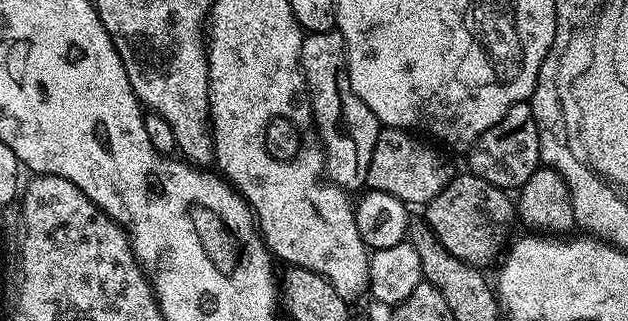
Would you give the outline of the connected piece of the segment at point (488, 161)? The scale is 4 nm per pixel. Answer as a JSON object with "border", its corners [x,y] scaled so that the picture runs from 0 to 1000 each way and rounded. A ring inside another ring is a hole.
{"border":[[[842,318],[823,321],[763,427],[755,455],[747,461],[748,520],[747,542],[763,545],[771,564],[801,589],[823,589],[847,551],[847,539],[860,517],[866,452],[857,424],[857,383],[850,371],[850,355]]]}

